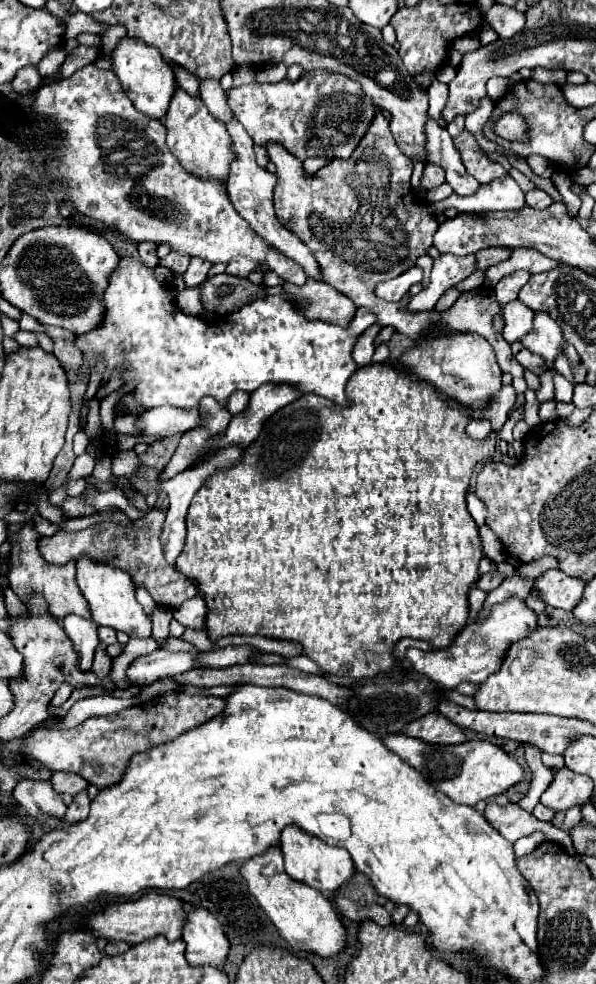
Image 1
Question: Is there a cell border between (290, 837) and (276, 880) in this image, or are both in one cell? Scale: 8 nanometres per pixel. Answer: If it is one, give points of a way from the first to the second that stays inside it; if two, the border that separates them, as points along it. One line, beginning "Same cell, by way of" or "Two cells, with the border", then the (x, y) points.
Two cells, with the border (279, 846), (284, 856), (286, 875), (308, 884), (311, 888), (322, 892), (324, 895), (331, 896)

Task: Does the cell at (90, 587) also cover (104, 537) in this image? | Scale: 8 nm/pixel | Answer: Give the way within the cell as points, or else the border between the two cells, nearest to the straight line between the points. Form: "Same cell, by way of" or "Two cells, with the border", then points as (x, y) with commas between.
Two cells, with the border (78, 560), (82, 555), (89, 555), (90, 559), (93, 559), (95, 562), (101, 561), (102, 563), (113, 564), (114, 567), (117, 567)

